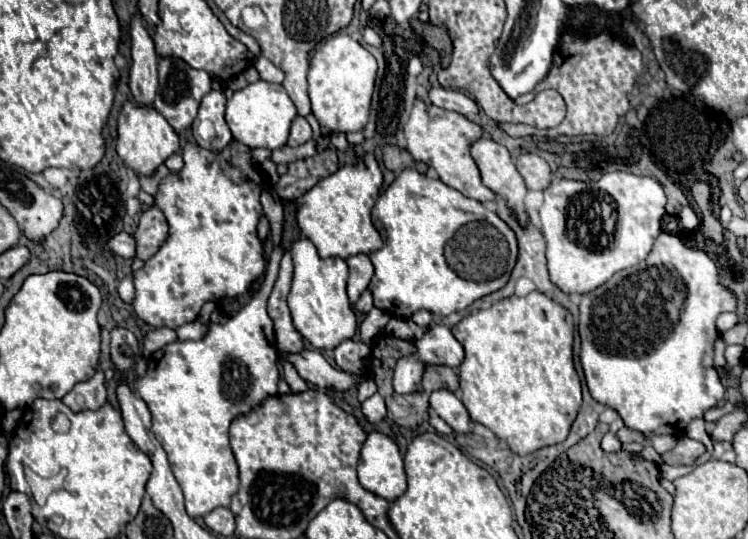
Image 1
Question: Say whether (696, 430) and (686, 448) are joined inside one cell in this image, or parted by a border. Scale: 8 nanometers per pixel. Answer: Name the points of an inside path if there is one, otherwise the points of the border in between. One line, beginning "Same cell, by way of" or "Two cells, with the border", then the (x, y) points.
Two cells, with the border (683, 434), (705, 445), (706, 452), (700, 457), (699, 462)

